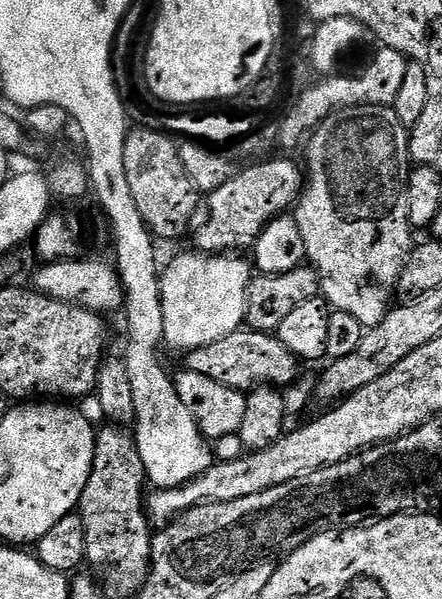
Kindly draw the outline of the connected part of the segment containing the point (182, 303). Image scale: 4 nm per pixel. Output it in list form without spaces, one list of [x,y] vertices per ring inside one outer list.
[[[201,251],[182,253],[160,273],[164,341],[181,351],[206,349],[208,343],[224,339],[243,328],[246,293],[252,280],[252,265],[242,255],[211,255]]]

